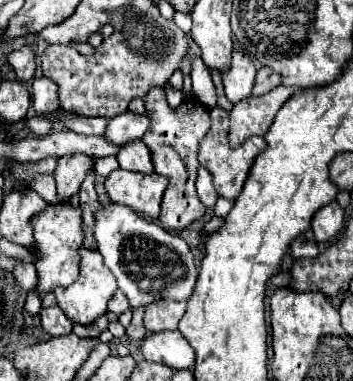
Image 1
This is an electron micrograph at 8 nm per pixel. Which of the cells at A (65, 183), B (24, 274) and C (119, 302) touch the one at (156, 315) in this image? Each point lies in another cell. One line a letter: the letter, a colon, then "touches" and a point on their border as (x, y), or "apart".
A: apart
B: apart
C: apart

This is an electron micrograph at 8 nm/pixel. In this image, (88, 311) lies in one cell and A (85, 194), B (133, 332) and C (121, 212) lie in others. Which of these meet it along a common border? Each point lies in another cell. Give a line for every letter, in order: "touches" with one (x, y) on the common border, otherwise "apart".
A: touches (89, 248)
B: apart
C: touches (107, 267)

